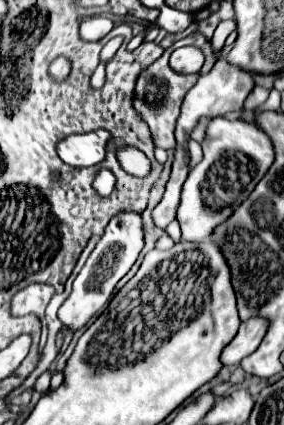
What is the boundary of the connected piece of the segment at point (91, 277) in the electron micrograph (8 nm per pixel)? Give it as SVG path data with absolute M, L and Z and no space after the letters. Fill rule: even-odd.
M121 212L121 214L113 216L111 222L107 224L105 234L101 236L99 244L95 246L95 250L91 252L83 270L75 278L73 292L69 294L65 304L59 308L59 320L71 330L79 330L81 326L85 326L85 322L109 302L115 284L131 270L131 266L135 264L141 250L143 250L141 214Z

